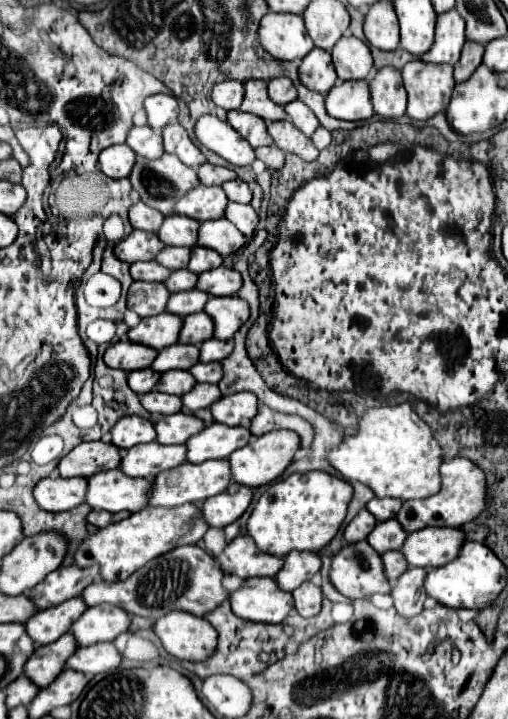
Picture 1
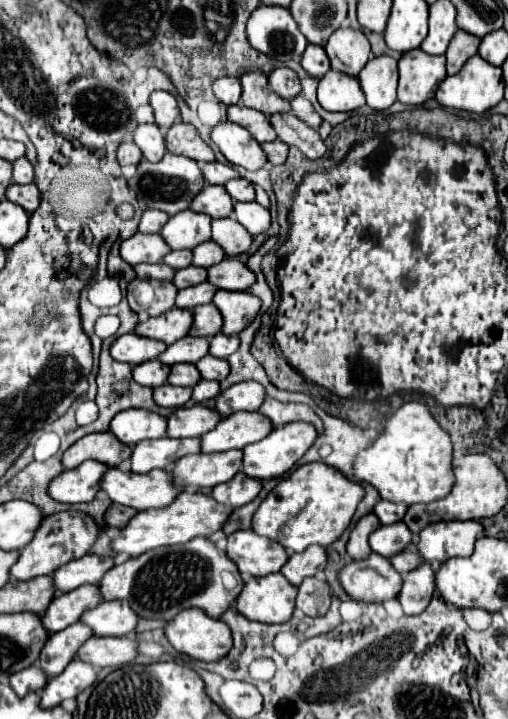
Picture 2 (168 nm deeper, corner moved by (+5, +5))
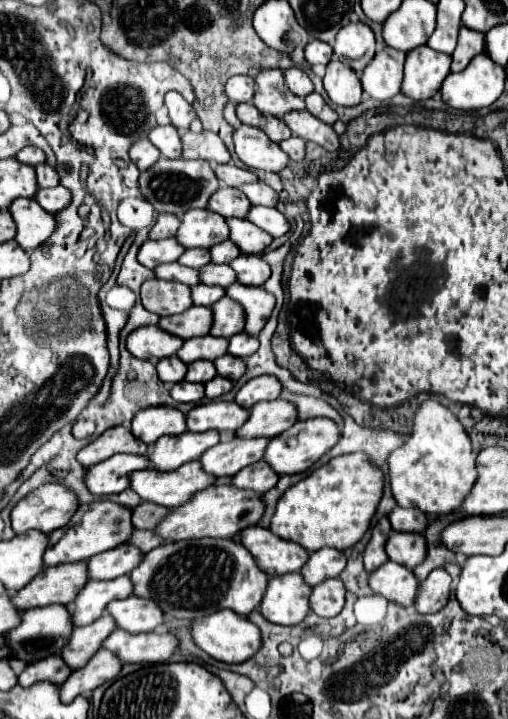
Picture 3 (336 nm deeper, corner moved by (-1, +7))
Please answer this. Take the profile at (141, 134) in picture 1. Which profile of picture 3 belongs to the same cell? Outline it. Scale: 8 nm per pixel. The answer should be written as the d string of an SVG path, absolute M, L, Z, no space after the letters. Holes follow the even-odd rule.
M158 125L148 133L148 139L160 149L160 153L168 159L178 159L182 153L182 145L180 145L180 133L176 127L172 125Z

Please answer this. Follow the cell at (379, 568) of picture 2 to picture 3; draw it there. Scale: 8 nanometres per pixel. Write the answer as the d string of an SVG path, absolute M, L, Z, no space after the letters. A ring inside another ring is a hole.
M386 561L372 571L368 575L368 585L376 595L382 595L388 601L404 607L414 603L418 591L418 579L412 575L412 571L394 561Z

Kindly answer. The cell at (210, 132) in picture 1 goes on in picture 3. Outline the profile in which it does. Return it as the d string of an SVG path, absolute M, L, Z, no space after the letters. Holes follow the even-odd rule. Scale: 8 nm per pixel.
M240 125L234 131L234 151L242 163L252 169L262 171L282 171L288 165L288 155L278 147L278 143L270 141L262 129Z

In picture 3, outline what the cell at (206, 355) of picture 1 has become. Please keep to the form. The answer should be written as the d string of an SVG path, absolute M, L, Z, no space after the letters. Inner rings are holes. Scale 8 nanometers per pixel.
M236 333L234 337L230 337L228 343L230 343L228 353L236 355L236 357L242 357L242 359L252 355L256 351L256 347L258 347L258 339L248 335L248 333Z

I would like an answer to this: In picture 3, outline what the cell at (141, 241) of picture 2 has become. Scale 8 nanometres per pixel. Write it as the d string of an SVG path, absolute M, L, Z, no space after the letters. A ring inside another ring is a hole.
M168 237L168 239L160 239L160 241L144 241L144 245L140 247L138 251L138 261L148 267L148 269L154 269L156 265L160 263L170 263L170 261L176 261L180 255L184 253L184 247L174 239L174 237Z

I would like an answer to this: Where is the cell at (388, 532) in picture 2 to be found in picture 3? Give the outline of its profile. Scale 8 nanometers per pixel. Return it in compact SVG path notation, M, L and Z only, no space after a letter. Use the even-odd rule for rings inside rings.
M392 531L386 541L386 553L392 561L412 569L420 559L424 559L426 541L422 533L398 533Z

